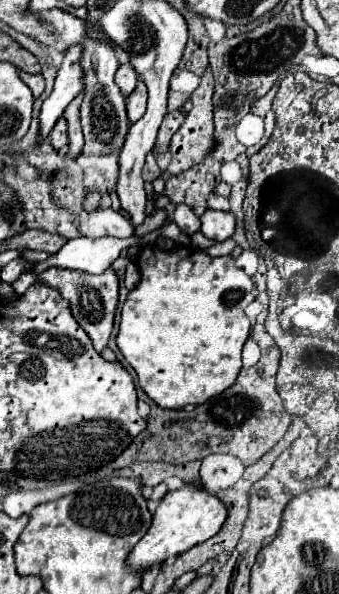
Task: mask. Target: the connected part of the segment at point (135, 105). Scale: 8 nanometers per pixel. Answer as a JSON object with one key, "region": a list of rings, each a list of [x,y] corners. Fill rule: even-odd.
{"region":[[[137,82],[137,88],[125,98],[127,104],[127,118],[129,122],[137,122],[143,114],[145,114],[145,106],[147,106],[147,88],[143,82]]]}

